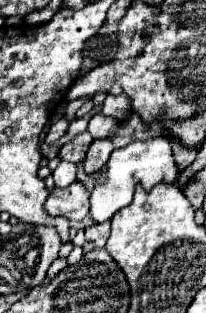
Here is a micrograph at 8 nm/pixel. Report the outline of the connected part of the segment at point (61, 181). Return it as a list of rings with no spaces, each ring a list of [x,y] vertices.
[[[61,161],[59,167],[51,175],[53,175],[57,187],[67,187],[77,179],[77,165],[69,163],[69,161]]]

